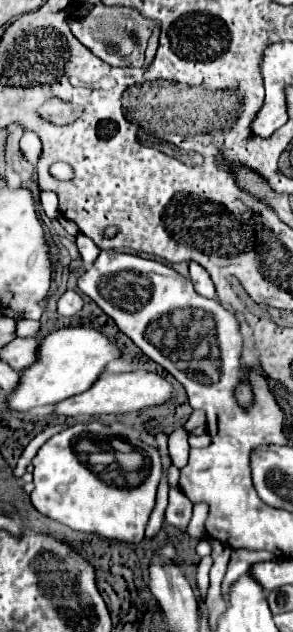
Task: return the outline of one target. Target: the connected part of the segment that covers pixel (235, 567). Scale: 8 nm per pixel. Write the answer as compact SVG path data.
M245 548L231 550L231 560L229 560L229 566L227 566L227 574L225 574L221 584L222 596L224 598L228 597L231 580L245 574L247 568L251 568L251 564L269 561L271 558L273 558L273 554L267 550L261 550L261 552L253 552L253 550L245 550Z

